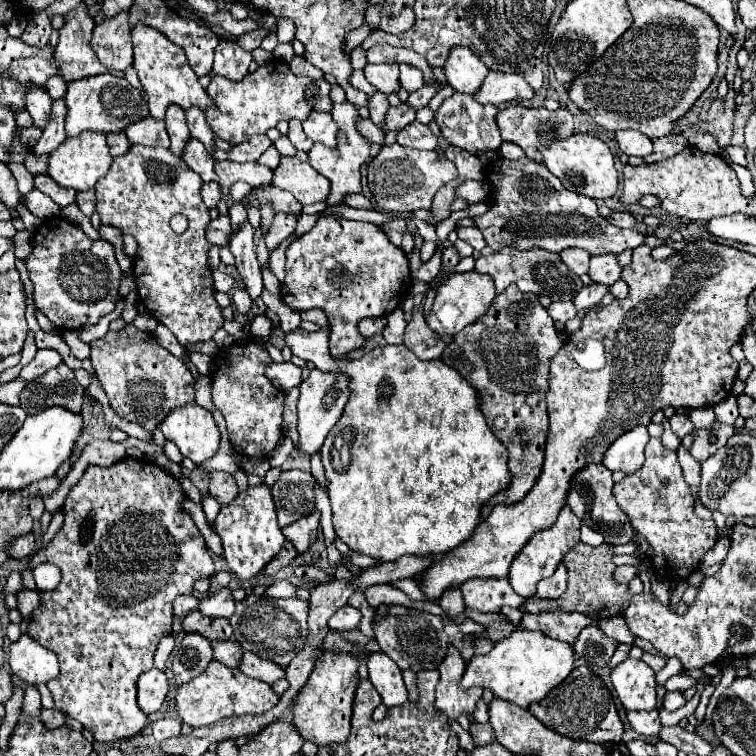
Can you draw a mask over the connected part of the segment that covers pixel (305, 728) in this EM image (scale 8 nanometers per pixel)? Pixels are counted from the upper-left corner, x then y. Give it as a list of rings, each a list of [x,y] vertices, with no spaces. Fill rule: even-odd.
[[[321,655],[315,663],[313,673],[309,675],[307,685],[295,699],[293,707],[293,725],[297,733],[315,743],[317,747],[327,747],[333,743],[345,743],[351,727],[351,709],[353,709],[353,691],[357,689],[357,659],[351,655]]]

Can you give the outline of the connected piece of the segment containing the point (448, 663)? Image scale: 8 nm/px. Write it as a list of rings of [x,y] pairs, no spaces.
[[[449,647],[443,663],[439,665],[441,679],[437,683],[437,709],[443,711],[449,719],[457,719],[459,713],[471,715],[475,703],[481,699],[483,689],[461,689],[461,677],[465,673],[465,661],[455,647]]]

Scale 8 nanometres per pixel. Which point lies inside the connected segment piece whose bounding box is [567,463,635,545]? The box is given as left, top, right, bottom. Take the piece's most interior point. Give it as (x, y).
(590, 498)

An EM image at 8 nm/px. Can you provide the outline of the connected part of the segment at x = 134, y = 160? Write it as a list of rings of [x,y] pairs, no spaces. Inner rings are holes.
[[[131,145],[125,155],[113,159],[111,171],[95,187],[101,223],[115,225],[137,239],[139,249],[133,261],[133,277],[143,305],[183,347],[195,341],[211,341],[213,333],[223,327],[221,307],[213,299],[215,287],[207,265],[211,243],[205,239],[205,227],[211,217],[205,203],[201,203],[201,185],[201,177],[189,171],[183,159],[169,149]],[[175,213],[189,219],[189,229],[183,235],[177,235],[169,225]]]

